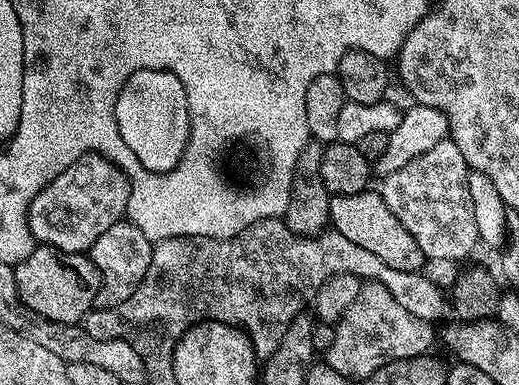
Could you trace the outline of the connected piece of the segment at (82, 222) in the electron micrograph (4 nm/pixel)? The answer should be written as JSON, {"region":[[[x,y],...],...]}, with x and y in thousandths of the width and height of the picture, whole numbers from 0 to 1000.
{"region":[[[154,405],[56,527],[56,605],[73,636],[164,660],[179,642],[183,618],[243,569],[247,535],[249,470],[239,444],[202,405]]]}

